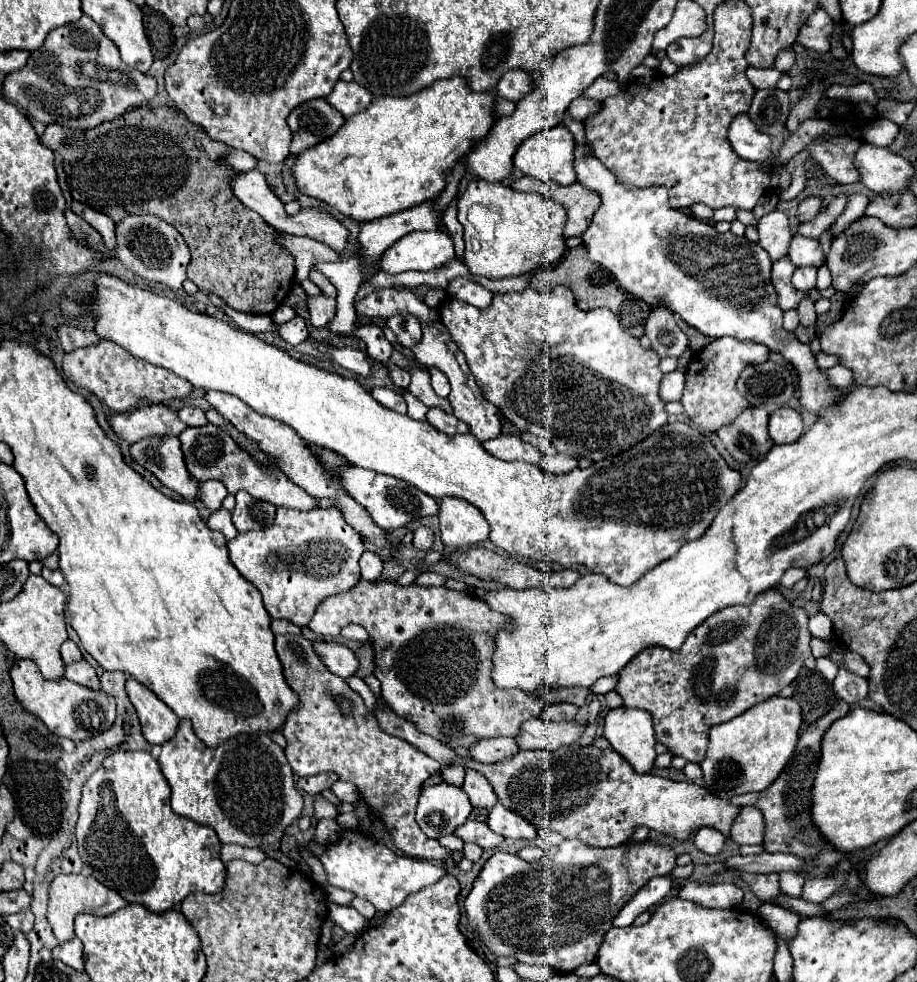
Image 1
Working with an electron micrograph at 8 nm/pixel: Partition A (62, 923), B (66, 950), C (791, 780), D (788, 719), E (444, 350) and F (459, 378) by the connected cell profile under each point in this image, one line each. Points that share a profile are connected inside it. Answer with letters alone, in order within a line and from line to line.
A
B
C
D
E F

